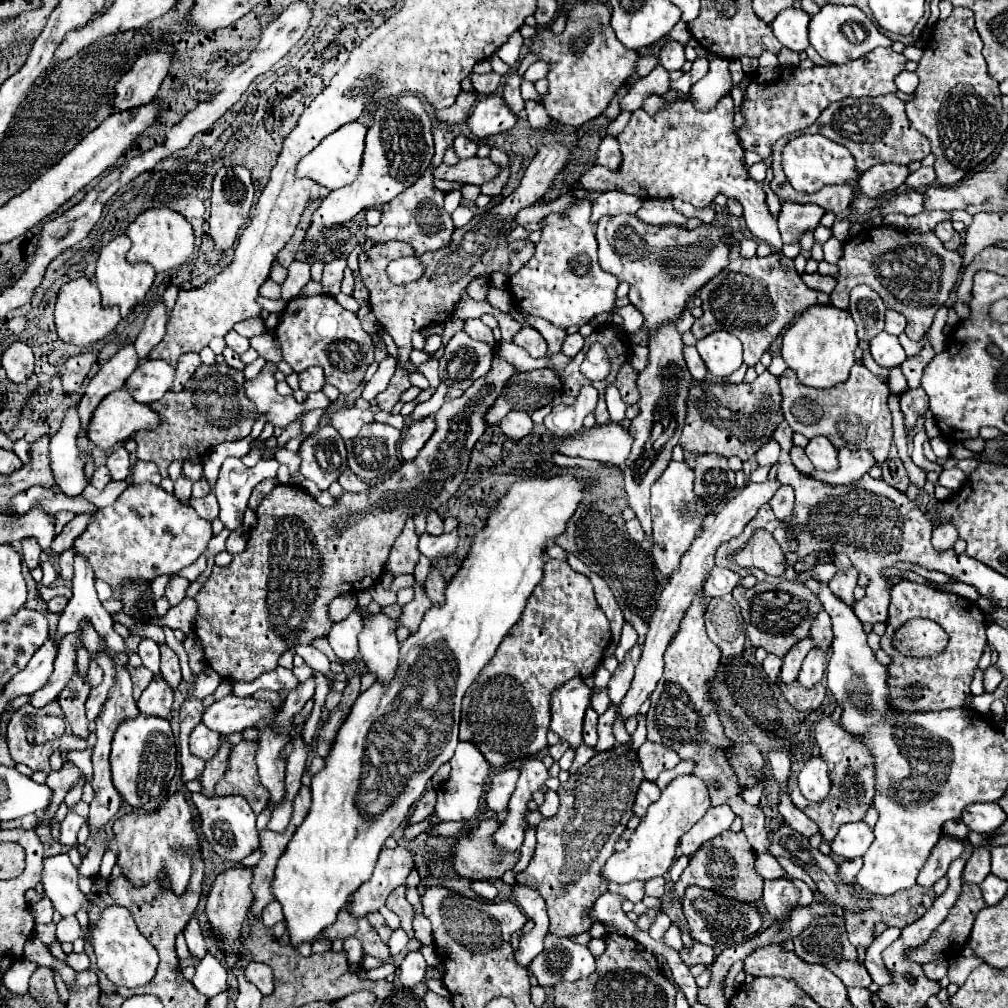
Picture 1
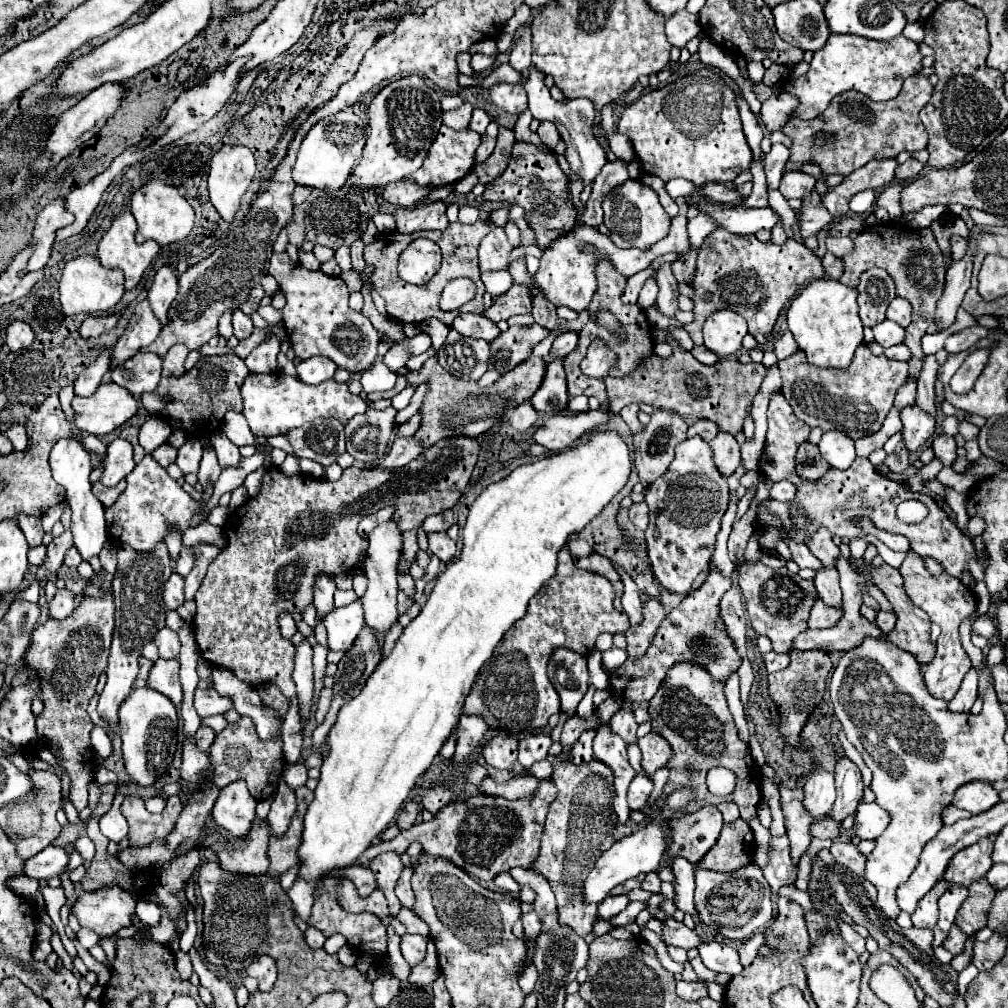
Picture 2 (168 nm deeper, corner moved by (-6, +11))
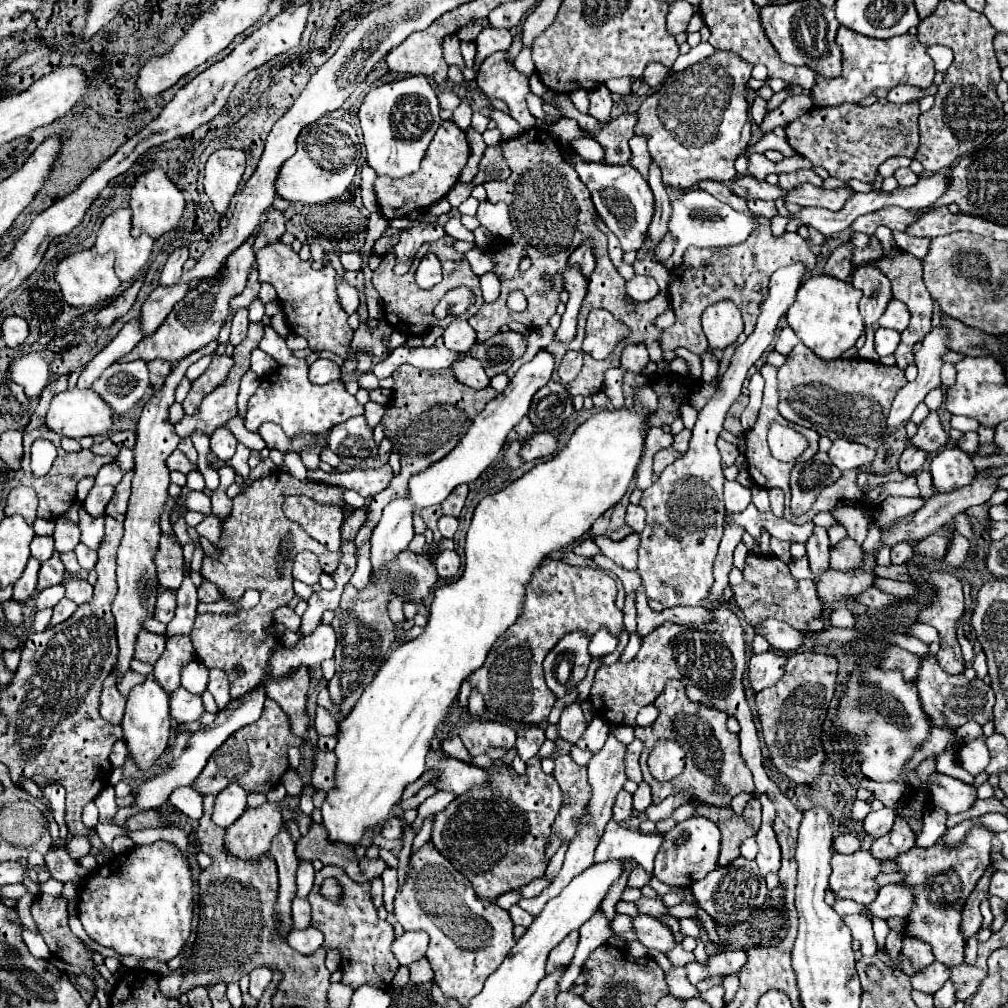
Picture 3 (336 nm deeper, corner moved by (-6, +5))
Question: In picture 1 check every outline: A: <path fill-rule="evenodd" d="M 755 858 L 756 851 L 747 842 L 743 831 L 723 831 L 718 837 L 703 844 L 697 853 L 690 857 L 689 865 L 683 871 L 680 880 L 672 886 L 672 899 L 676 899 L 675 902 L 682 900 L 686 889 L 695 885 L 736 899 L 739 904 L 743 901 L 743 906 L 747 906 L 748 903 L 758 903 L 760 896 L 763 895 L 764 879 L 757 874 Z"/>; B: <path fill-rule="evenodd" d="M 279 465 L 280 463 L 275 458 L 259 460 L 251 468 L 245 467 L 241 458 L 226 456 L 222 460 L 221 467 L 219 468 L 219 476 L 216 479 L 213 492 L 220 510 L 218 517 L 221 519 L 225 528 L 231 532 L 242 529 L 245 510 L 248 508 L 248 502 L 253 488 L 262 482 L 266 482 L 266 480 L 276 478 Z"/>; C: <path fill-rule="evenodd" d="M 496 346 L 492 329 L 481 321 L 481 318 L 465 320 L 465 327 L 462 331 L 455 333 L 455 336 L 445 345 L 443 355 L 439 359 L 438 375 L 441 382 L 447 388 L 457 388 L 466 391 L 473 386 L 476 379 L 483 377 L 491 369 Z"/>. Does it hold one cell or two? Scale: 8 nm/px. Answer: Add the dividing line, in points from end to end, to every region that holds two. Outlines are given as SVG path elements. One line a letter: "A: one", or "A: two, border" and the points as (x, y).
A: one
B: one
C: two, border (462, 331), (475, 341), (486, 342), (494, 347)

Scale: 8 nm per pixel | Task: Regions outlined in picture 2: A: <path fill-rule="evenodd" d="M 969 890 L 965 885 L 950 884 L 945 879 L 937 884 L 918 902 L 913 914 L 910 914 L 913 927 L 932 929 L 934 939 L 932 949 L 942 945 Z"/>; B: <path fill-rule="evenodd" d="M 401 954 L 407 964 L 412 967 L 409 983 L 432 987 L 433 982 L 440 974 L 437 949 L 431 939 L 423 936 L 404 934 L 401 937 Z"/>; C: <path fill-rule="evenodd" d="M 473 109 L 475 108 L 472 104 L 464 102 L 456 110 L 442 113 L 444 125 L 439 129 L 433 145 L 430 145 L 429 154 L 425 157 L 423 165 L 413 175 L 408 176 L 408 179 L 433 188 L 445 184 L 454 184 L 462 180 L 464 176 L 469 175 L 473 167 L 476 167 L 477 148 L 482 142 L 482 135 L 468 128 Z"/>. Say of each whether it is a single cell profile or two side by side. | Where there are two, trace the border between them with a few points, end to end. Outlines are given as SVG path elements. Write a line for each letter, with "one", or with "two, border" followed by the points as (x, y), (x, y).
A: two, border (951, 884), (938, 898), (937, 920), (932, 928)
B: two, border (428, 940), (425, 945), (424, 957), (412, 967)
C: two, border (444, 125), (457, 130), (465, 129), (467, 126)

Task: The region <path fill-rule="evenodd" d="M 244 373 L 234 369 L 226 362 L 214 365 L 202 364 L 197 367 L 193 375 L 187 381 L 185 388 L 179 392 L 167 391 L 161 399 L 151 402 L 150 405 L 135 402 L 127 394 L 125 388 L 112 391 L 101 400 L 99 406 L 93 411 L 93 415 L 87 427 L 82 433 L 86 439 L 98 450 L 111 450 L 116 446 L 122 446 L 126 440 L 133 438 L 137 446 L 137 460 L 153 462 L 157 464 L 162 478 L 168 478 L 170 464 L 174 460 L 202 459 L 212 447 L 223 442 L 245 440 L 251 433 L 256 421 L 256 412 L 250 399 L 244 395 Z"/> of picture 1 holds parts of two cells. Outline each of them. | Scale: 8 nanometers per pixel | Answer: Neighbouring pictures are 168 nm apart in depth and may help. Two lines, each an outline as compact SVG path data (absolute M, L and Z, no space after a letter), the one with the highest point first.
M226 362L214 365L202 364L197 367L187 381L185 388L179 392L167 391L161 399L150 403L151 409L158 412L160 423L157 428L142 429L132 436L137 446L137 460L157 464L162 478L168 478L170 464L174 460L202 459L212 447L223 442L245 440L251 433L256 421L256 412L250 399L244 395L244 373L234 369Z
M121 388L112 391L110 395L106 395L101 400L82 433L86 439L89 439L90 443L98 447L98 450L112 451L116 446L122 446L126 440L132 438L139 430L157 428L159 423L158 412L153 411L150 405L135 402L127 394L126 389Z

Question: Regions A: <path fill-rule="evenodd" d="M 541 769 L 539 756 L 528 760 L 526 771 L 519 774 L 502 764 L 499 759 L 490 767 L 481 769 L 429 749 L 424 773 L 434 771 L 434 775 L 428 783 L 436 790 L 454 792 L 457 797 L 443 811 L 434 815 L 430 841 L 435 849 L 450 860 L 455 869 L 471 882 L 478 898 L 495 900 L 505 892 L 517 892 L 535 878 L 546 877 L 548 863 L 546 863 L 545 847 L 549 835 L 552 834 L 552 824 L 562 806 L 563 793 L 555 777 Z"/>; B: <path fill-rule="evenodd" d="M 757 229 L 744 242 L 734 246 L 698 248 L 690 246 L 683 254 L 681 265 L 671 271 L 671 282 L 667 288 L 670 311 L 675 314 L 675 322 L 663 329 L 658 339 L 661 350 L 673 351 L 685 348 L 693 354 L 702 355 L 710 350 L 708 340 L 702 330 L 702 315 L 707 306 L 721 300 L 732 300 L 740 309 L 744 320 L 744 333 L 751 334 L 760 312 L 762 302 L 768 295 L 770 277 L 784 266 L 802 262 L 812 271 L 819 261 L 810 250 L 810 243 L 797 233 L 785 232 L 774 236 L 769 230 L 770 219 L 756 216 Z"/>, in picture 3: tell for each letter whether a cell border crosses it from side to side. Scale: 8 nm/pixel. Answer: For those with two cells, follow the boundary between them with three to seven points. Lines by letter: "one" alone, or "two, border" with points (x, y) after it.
A: two, border (482, 769), (488, 781), (484, 785), (475, 785), (456, 796)
B: one

